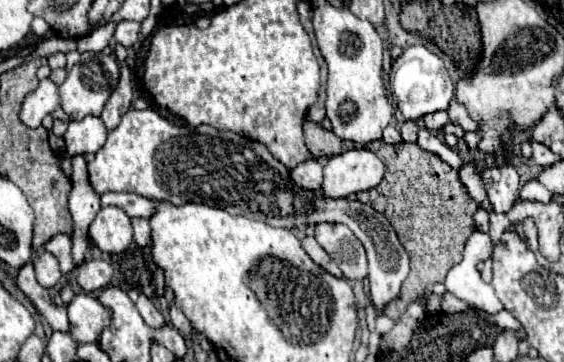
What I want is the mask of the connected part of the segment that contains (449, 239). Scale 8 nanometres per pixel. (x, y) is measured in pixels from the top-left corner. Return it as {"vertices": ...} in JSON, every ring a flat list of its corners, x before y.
{"vertices":[[376,140,376,142,372,142,372,152,384,162,386,174,376,188,372,188,368,192,358,192,356,198,362,204,376,208,378,212,382,212,390,220,400,242,404,244,406,252,410,254,410,274,408,274,406,282,402,284,400,298,390,302,390,306,384,310,386,316,400,318,404,314,404,310,426,290,426,284,444,282,448,270,462,260,464,244,466,244,468,236,476,230,474,228,474,214,478,210,478,204,468,196,466,188,458,180,458,172,452,166,448,166,446,162,442,162,440,156,436,156,428,150,422,150,416,142,400,142,394,146,388,146,386,142]]}

